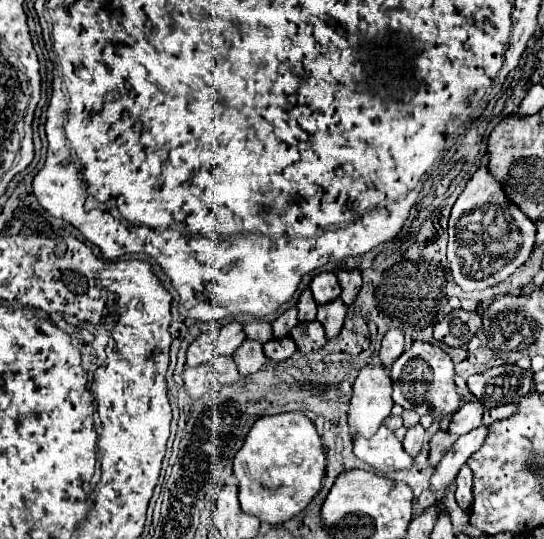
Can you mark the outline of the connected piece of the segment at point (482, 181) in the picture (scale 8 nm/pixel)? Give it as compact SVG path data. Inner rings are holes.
M482 165L472 179L468 181L466 189L458 197L458 201L452 207L452 221L458 221L462 215L468 215L470 211L478 207L510 207L510 201L506 201L506 195L502 193L502 187L492 179L490 171Z

